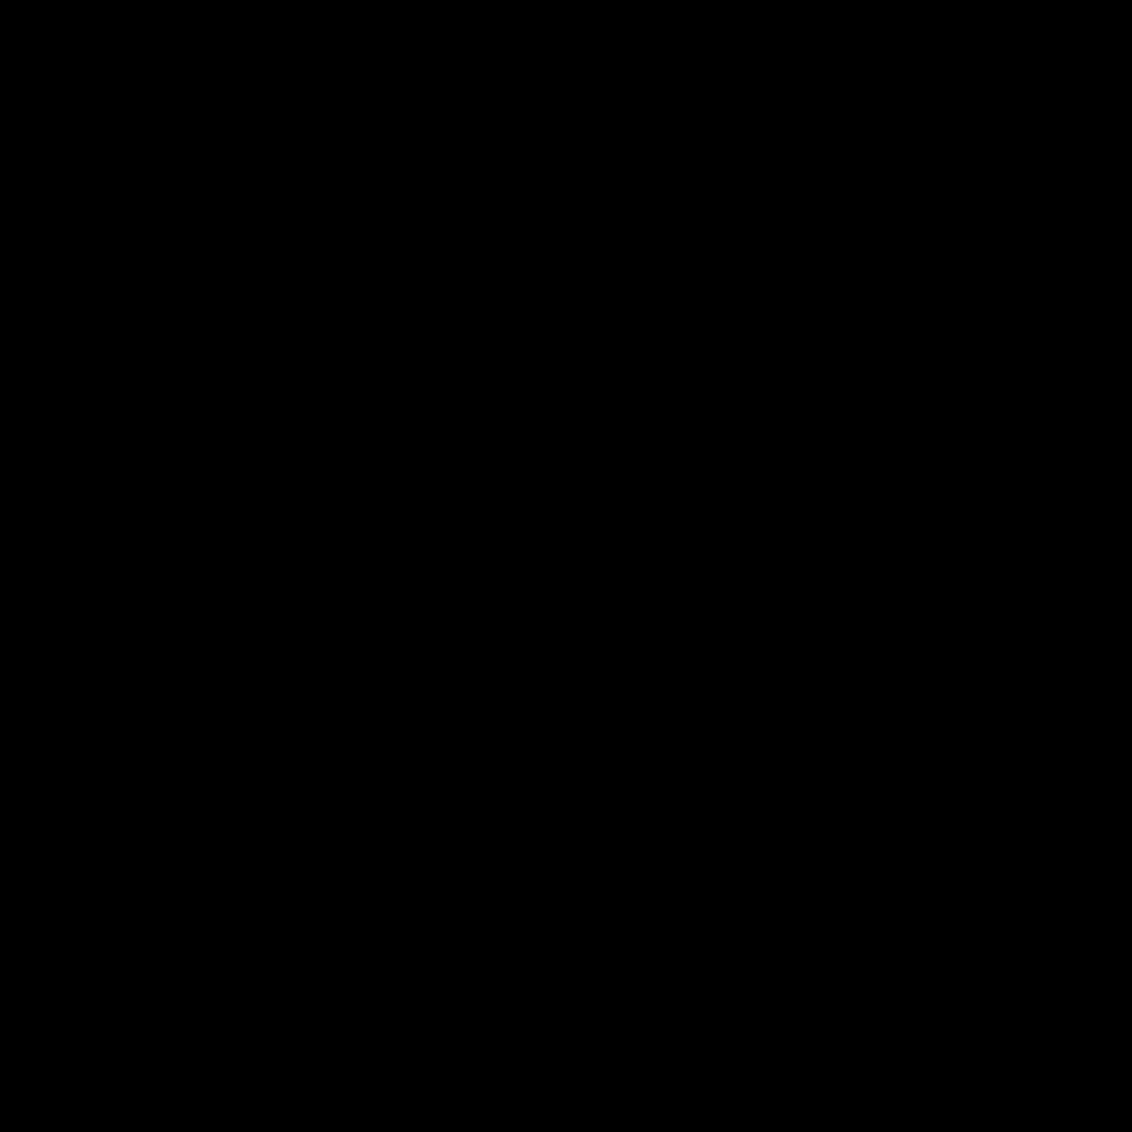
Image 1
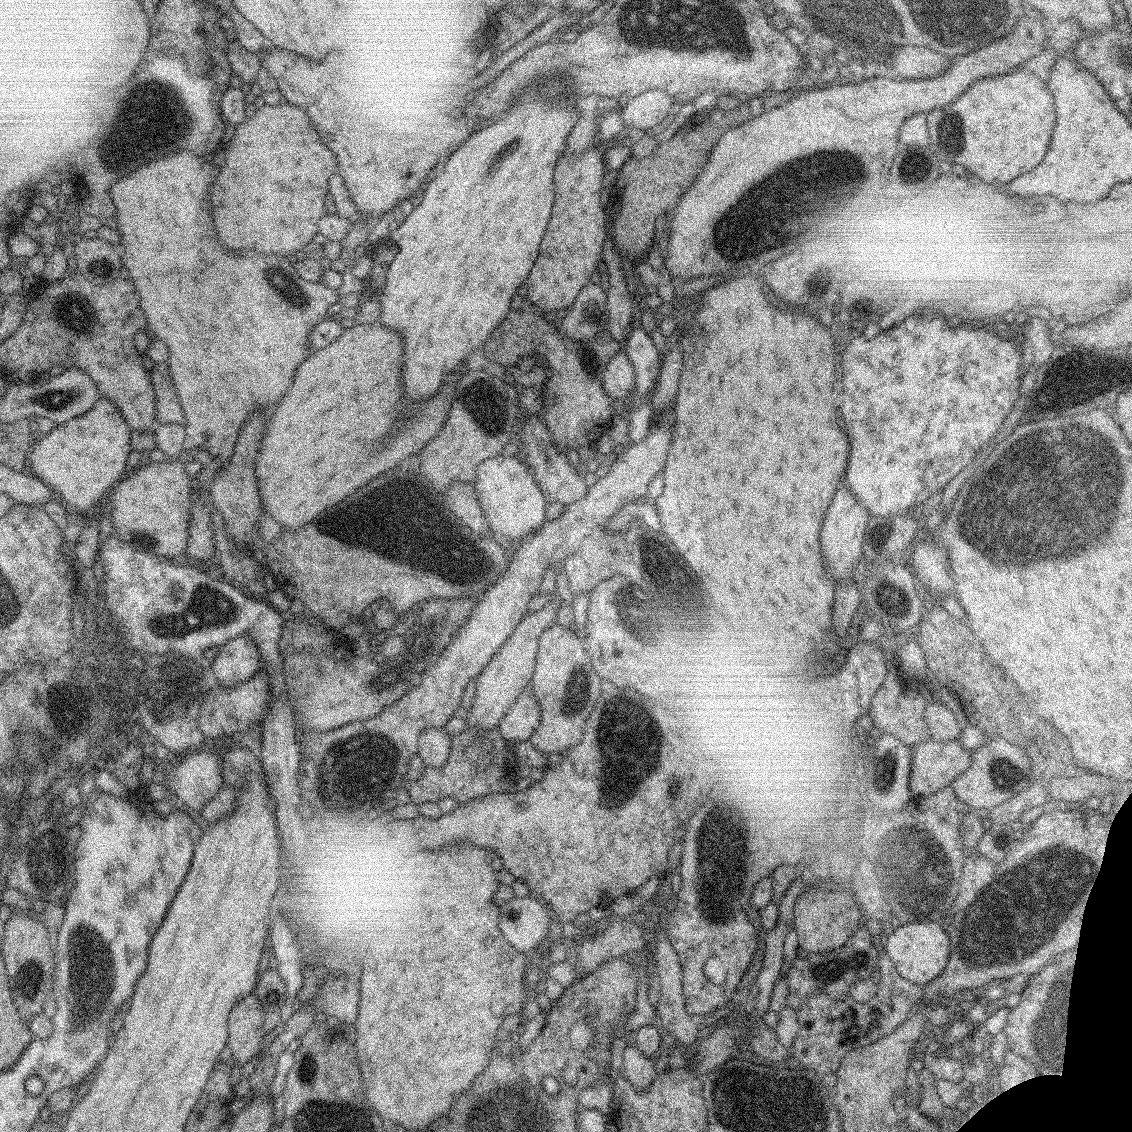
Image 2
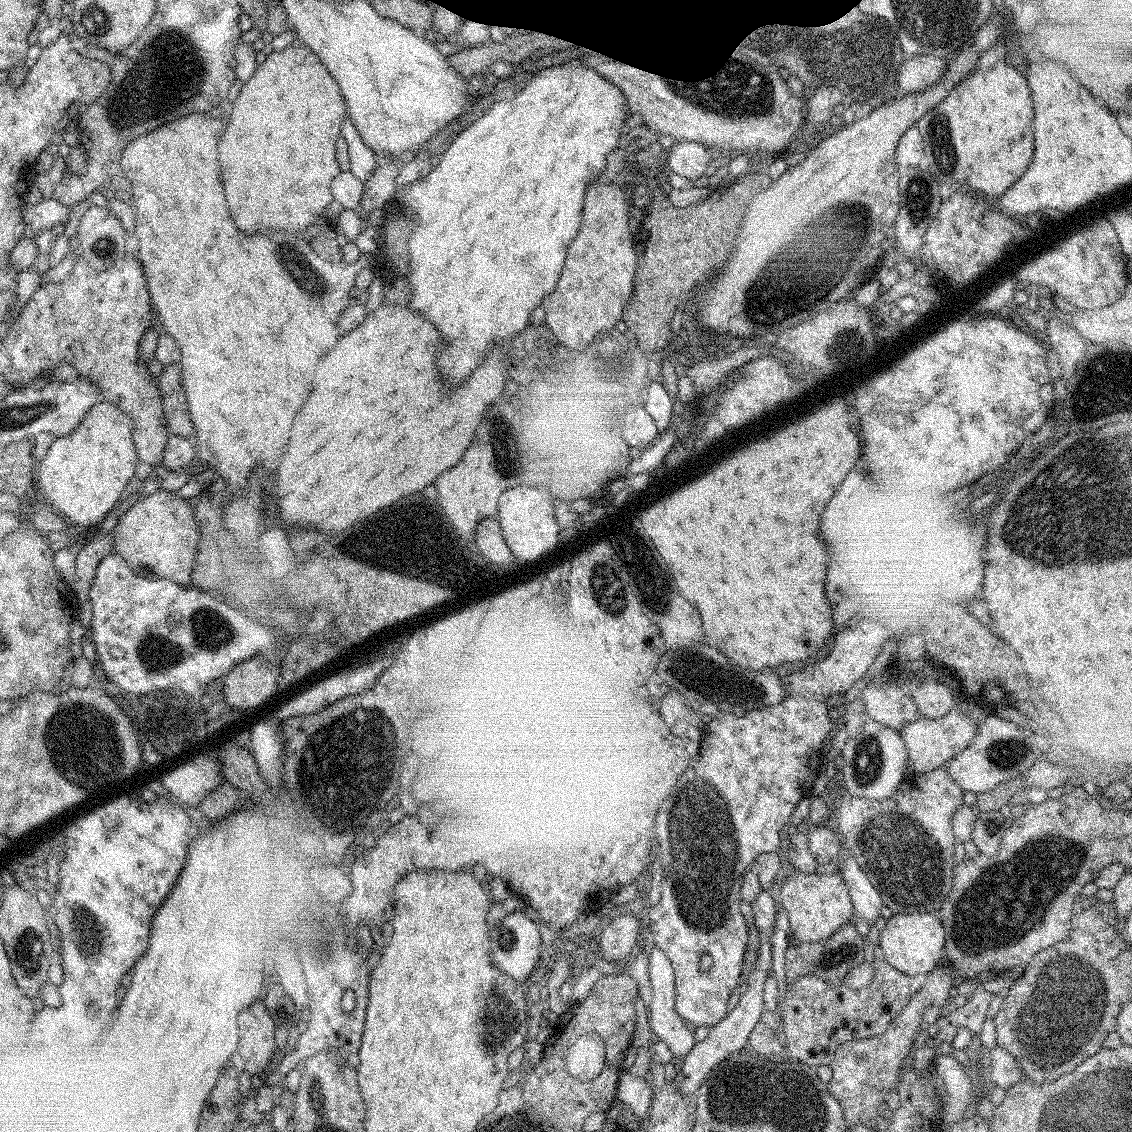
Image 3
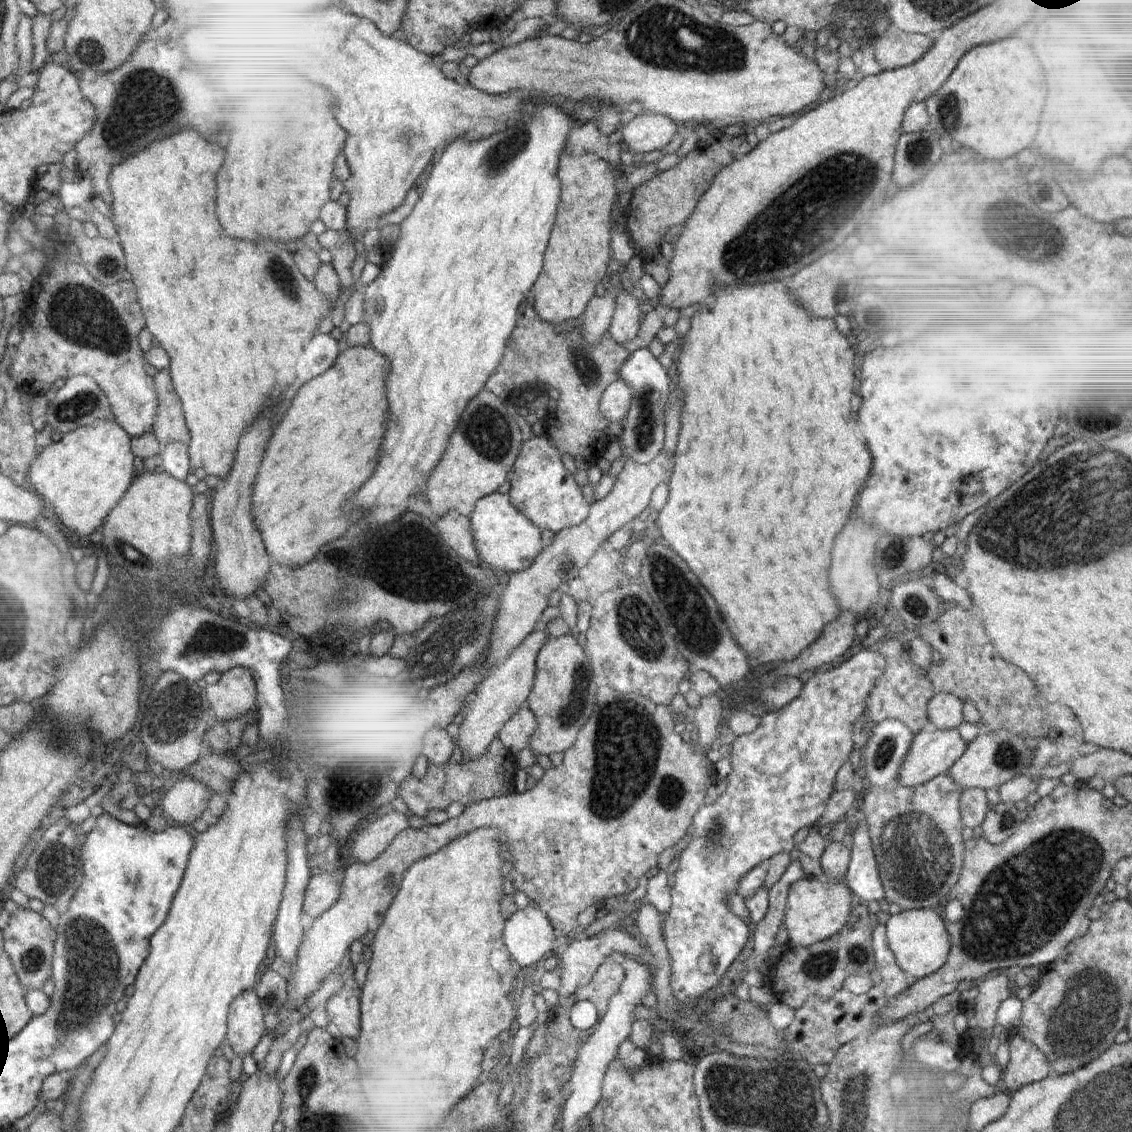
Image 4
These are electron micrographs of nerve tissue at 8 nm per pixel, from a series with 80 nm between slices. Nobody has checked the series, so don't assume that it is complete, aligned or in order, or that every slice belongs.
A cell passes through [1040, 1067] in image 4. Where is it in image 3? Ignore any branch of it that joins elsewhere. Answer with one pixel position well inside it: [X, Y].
[1006, 1071]

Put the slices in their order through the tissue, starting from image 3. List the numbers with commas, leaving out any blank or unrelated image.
3, 2, 4

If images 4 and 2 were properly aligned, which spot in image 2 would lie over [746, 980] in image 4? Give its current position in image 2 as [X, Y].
[757, 992]

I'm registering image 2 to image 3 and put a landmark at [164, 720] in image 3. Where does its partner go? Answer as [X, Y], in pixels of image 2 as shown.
[161, 685]

